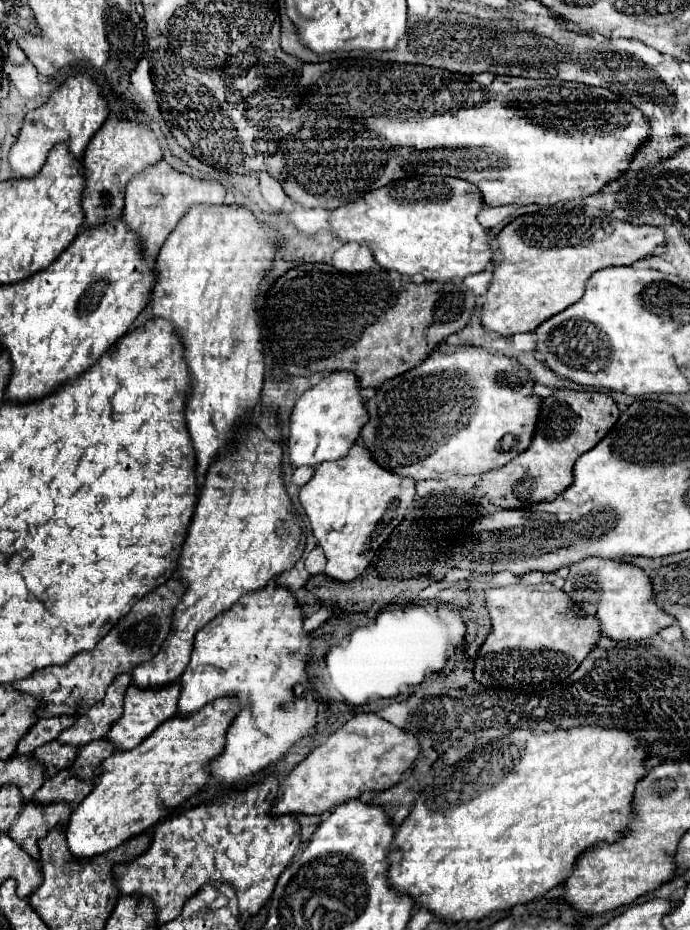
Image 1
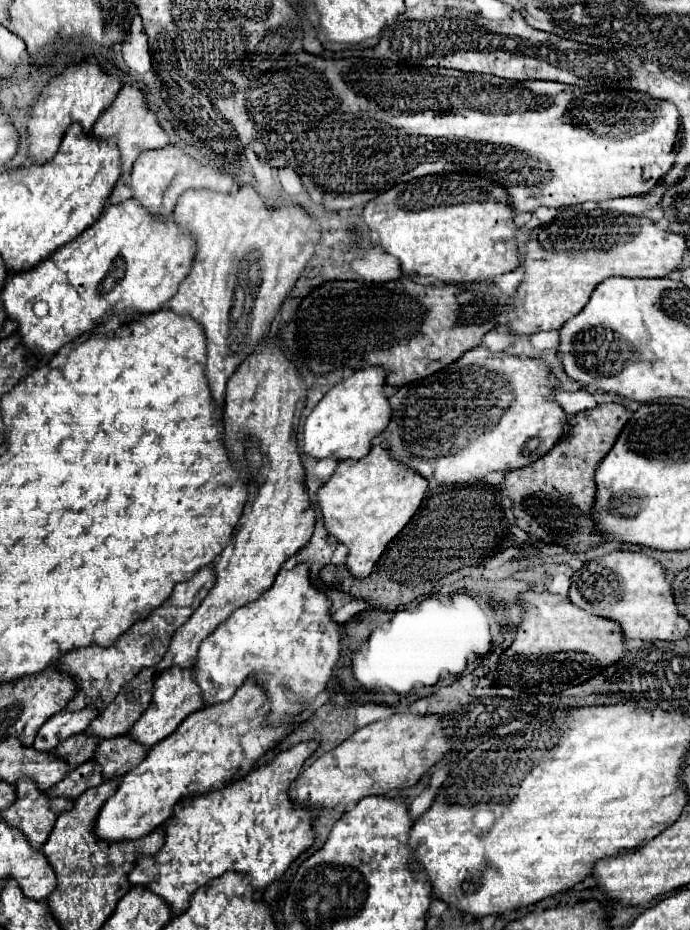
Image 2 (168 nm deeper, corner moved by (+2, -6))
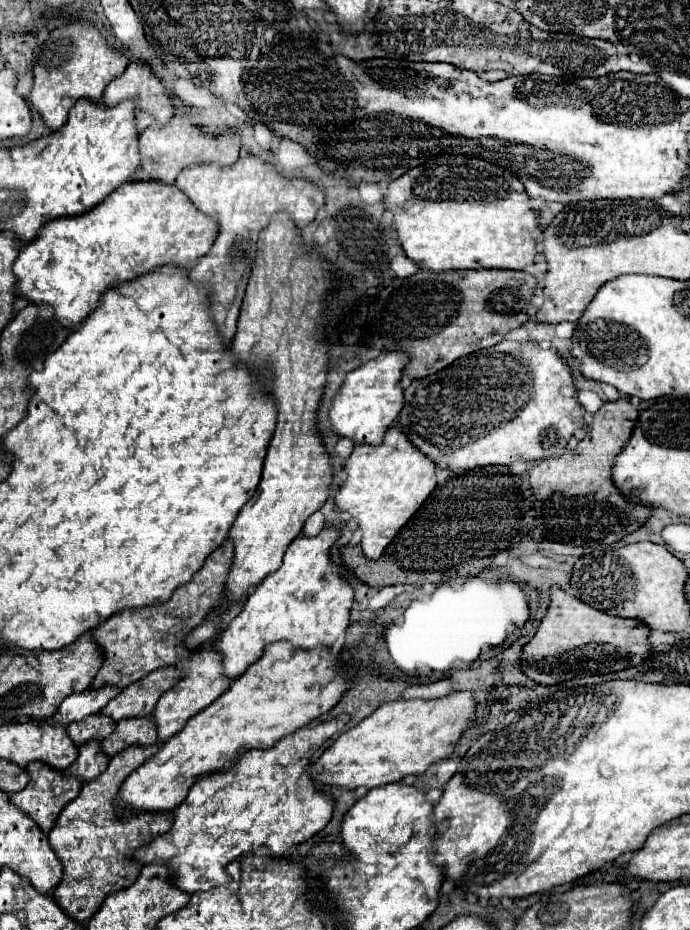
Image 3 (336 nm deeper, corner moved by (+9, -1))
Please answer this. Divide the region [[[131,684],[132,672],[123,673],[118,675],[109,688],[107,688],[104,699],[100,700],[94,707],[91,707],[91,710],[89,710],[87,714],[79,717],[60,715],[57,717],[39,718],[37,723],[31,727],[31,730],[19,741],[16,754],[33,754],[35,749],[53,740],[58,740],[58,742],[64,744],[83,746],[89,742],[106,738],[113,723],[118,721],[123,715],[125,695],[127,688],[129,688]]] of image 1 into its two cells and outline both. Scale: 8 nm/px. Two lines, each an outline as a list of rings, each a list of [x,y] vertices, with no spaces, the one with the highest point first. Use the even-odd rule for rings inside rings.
[[[132,672],[118,675],[107,688],[106,695],[87,714],[76,717],[74,725],[65,728],[57,737],[58,742],[83,746],[106,738],[113,723],[123,715],[127,688],[132,684]]]
[[[64,716],[39,718],[37,723],[31,727],[31,730],[25,734],[19,741],[16,754],[30,755],[35,749],[44,745],[44,743],[57,740],[59,734],[65,731],[65,728],[74,725],[76,716]]]

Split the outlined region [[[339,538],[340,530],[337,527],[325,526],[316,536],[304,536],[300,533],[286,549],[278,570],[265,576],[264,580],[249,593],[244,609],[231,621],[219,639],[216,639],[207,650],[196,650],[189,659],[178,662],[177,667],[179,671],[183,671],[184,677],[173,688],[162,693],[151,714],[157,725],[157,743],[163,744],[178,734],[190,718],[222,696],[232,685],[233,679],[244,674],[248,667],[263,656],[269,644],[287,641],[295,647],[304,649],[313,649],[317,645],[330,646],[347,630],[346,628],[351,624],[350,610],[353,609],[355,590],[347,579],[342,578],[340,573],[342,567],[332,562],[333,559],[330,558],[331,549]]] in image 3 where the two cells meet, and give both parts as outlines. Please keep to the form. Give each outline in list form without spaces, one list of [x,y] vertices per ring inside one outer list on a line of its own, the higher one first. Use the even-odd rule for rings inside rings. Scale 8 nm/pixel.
[[[325,526],[316,536],[304,536],[300,533],[286,549],[278,570],[265,576],[264,580],[249,593],[244,609],[231,621],[219,639],[211,644],[211,649],[223,655],[222,668],[227,679],[235,679],[244,674],[248,667],[263,656],[269,644],[287,641],[295,647],[304,649],[313,649],[317,645],[330,646],[347,630],[351,624],[350,610],[353,609],[355,590],[347,579],[342,578],[342,567],[330,558],[331,549],[339,538],[340,530],[337,527]]]
[[[208,647],[207,650],[196,650],[195,654],[189,659],[178,662],[177,667],[179,671],[183,671],[184,677],[173,688],[162,693],[161,698],[157,700],[154,712],[151,714],[157,725],[157,743],[163,744],[172,736],[178,734],[190,718],[210,706],[230,688],[233,679],[225,677],[222,661],[223,655]]]

